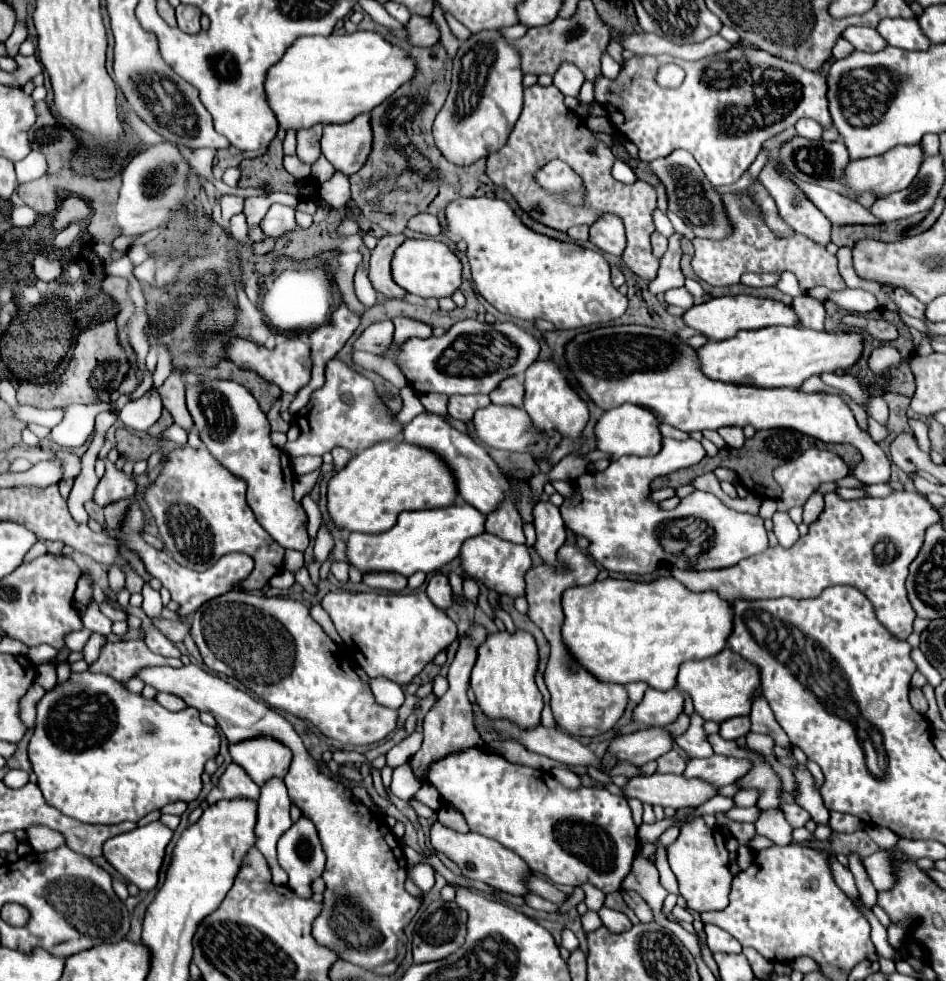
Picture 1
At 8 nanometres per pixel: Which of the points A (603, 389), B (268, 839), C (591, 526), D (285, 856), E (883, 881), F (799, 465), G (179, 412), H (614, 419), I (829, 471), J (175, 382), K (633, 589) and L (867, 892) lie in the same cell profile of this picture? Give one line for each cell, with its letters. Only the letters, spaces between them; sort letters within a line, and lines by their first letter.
A
B
C
D
E
F I
G J
H
K
L

